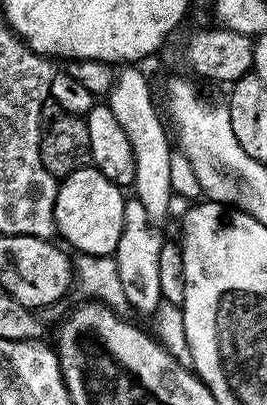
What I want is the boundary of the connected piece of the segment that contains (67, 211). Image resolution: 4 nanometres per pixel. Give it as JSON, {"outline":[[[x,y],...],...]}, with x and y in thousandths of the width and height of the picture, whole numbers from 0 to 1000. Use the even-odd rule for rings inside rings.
{"outline":[[[330,410],[232,437],[206,491],[206,558],[217,580],[240,583],[281,610],[285,625],[416,632],[453,598],[453,568],[468,548],[464,467],[442,464],[393,430]]]}

